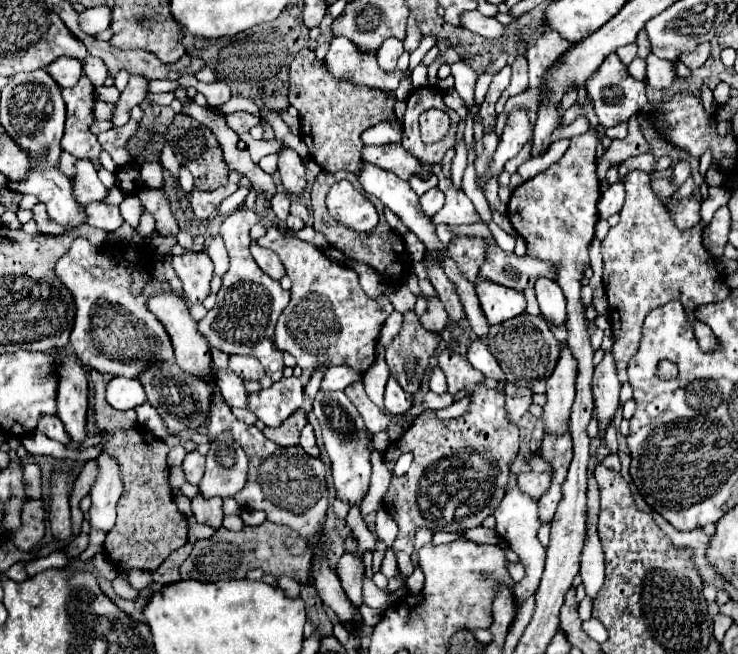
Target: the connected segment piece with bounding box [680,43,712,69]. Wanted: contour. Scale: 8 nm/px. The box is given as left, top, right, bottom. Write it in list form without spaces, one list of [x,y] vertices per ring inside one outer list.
[[[710,43],[698,45],[696,51],[692,51],[692,53],[682,53],[682,55],[680,55],[680,61],[682,61],[688,69],[696,69],[696,67],[704,65],[704,61],[706,61],[708,55],[710,55],[710,49],[712,49]]]

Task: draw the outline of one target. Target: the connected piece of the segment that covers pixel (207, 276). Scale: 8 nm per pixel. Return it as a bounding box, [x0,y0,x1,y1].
[172,251,212,303]

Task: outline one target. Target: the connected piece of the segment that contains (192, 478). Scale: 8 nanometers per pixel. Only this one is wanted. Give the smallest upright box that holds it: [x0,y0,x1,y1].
[182,451,204,485]

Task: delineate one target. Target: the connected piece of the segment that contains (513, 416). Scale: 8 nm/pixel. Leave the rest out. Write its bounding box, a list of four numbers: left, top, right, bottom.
[504,383,532,425]

